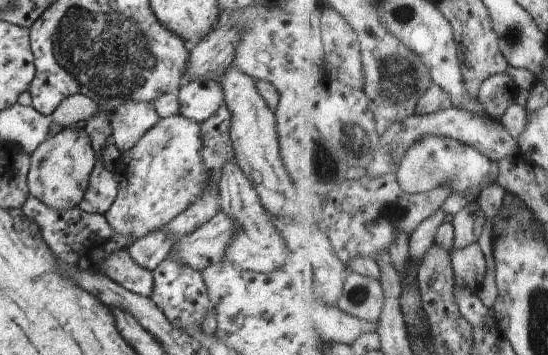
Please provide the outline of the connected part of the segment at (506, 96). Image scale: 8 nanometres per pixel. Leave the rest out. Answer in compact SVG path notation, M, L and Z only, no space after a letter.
M513 71L496 74L482 86L479 94L481 104L495 119L502 119L514 104L519 103L522 89L513 75Z

